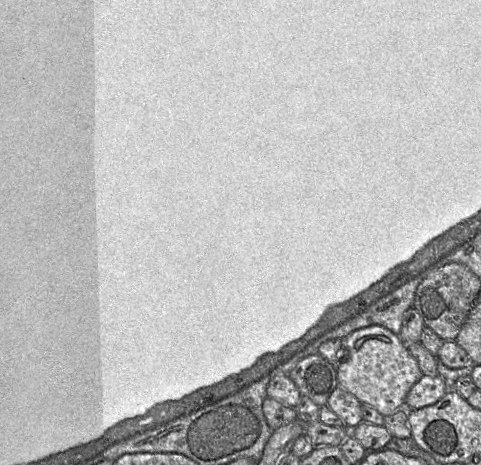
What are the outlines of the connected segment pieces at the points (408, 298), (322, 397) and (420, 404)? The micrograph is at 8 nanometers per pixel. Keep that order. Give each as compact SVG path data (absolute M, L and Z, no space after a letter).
M422 277L411 280L397 291L379 300L360 317L325 334L318 340L322 344L332 339L343 339L356 330L375 325L382 326L399 335L405 312L414 308L415 293L421 280Z
M318 353L300 360L288 376L300 395L307 396L319 407L327 406L329 396L338 387L335 366Z
M423 375L408 392L405 399L405 408L416 410L433 405L446 393L446 385L439 375L435 377Z

